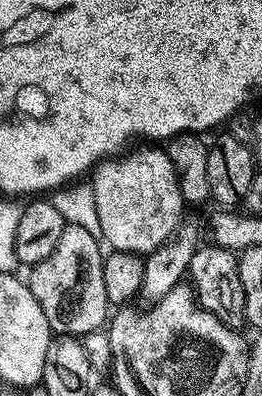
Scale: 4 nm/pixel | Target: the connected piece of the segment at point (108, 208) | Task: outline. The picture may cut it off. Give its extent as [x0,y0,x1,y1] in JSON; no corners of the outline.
[90,147,186,255]

